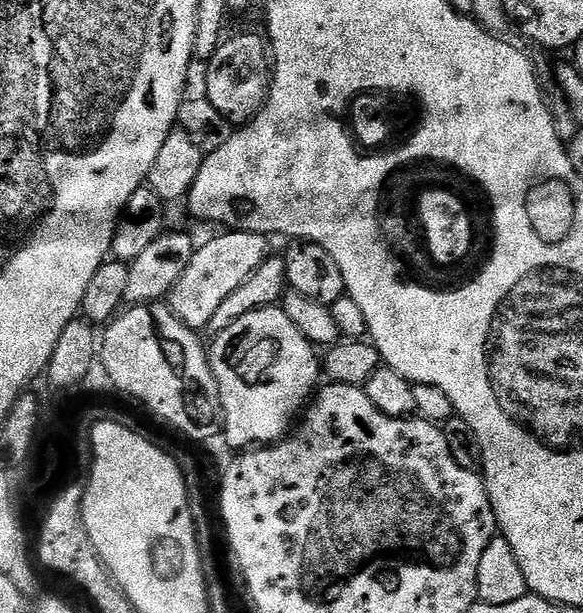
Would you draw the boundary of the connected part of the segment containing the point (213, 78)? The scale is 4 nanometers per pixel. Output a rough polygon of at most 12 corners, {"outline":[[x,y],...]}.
{"outline":[[261,33],[227,37],[205,63],[204,97],[245,124],[266,104]]}

